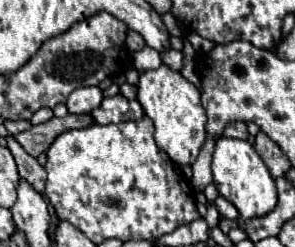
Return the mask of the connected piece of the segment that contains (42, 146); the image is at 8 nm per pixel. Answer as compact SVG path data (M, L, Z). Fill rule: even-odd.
M67 114L65 118L55 118L53 116L49 122L39 124L39 126L31 126L29 130L21 132L17 136L17 140L25 148L27 154L31 154L33 158L37 158L39 154L47 152L47 148L51 146L51 142L61 132L67 132L67 130L73 130L73 128L87 128L91 124L93 124L93 120L91 120L89 114L83 114L83 116ZM33 136L35 136L35 140L33 140Z

